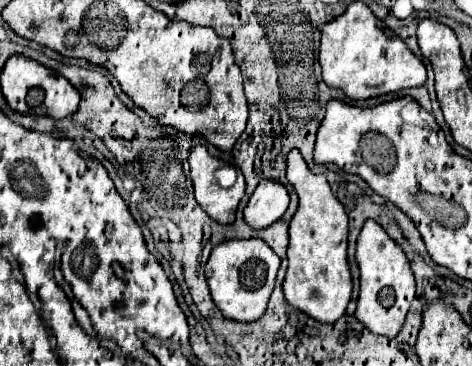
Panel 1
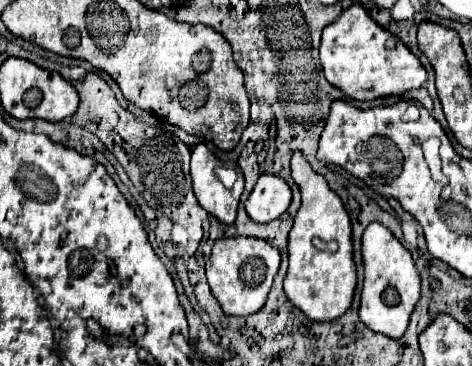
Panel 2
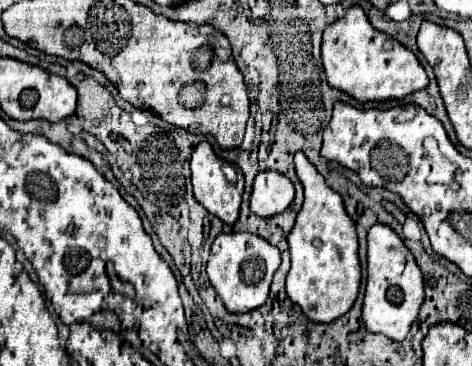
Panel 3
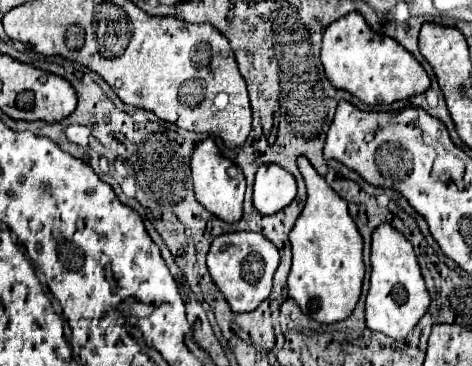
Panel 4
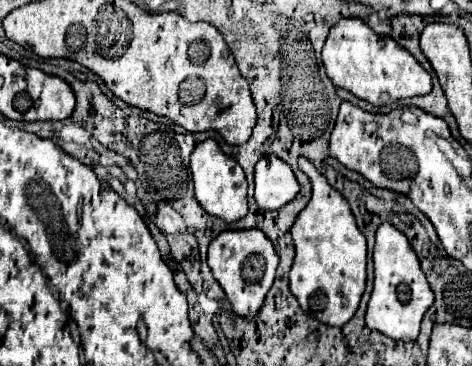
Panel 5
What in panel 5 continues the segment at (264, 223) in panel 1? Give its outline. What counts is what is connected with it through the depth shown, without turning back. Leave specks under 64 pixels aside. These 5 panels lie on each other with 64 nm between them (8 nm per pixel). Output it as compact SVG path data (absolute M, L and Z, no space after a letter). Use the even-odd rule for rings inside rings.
M266 156L256 164L256 204L262 210L278 210L294 200L300 186L292 168L276 156Z

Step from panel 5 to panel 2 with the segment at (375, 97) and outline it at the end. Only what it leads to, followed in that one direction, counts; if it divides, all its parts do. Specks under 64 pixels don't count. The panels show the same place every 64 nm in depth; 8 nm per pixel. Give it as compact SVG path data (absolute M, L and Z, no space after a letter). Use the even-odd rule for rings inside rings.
M352 4L322 32L320 64L326 80L352 100L400 96L412 88L420 88L428 78L426 68L406 44L400 40L398 44L392 44L394 40L394 34L376 24L362 4Z

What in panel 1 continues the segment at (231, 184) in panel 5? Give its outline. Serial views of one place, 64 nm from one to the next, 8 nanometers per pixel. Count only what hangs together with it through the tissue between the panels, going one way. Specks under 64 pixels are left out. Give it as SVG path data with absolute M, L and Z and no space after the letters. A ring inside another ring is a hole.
M194 146L190 152L190 176L194 182L194 196L200 208L218 224L232 224L236 208L244 196L244 176L238 174L238 180L232 188L222 188L214 178L214 172L224 166L222 160L214 158L206 146Z

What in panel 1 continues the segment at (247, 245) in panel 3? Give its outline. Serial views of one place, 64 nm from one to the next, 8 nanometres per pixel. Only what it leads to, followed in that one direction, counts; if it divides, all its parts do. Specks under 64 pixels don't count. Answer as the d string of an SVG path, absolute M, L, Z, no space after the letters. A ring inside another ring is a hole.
M260 238L228 240L224 244L218 244L206 262L206 280L214 304L230 320L236 322L260 320L260 316L264 316L266 312L270 294L274 290L278 268L280 268L280 258Z

